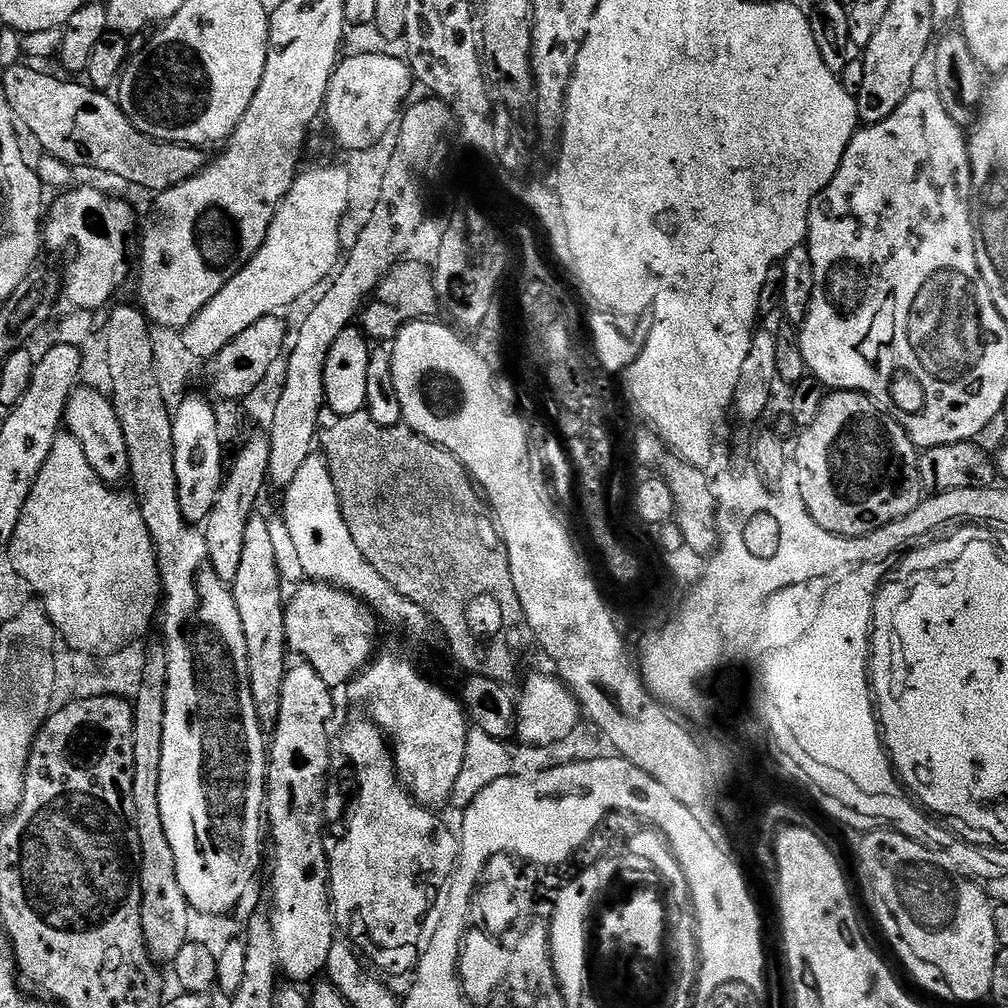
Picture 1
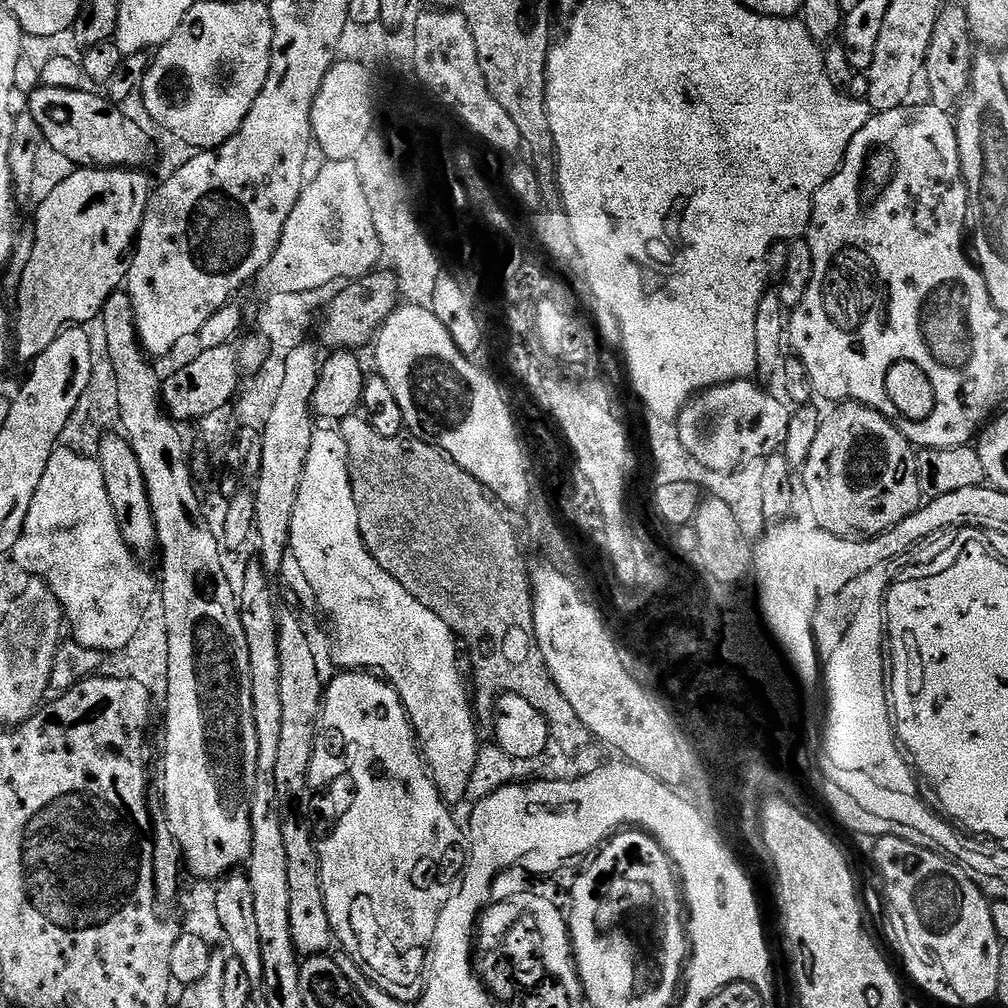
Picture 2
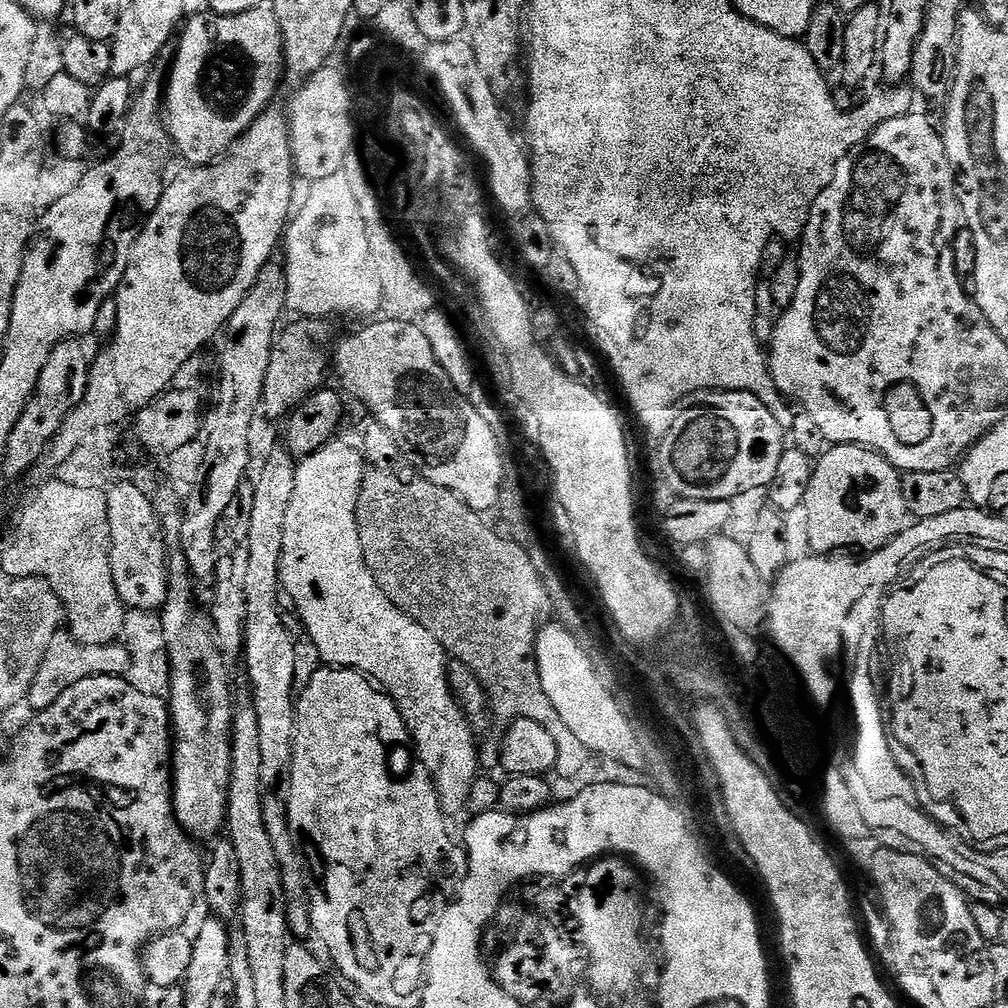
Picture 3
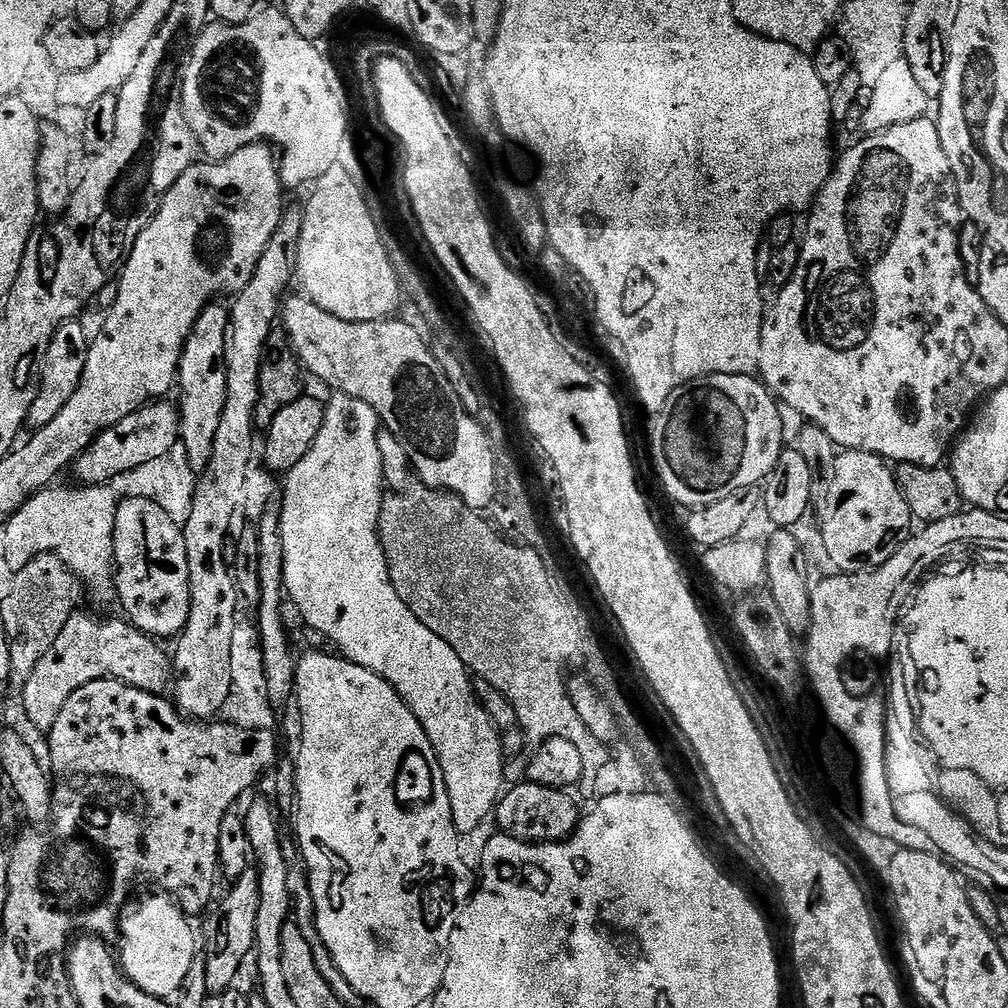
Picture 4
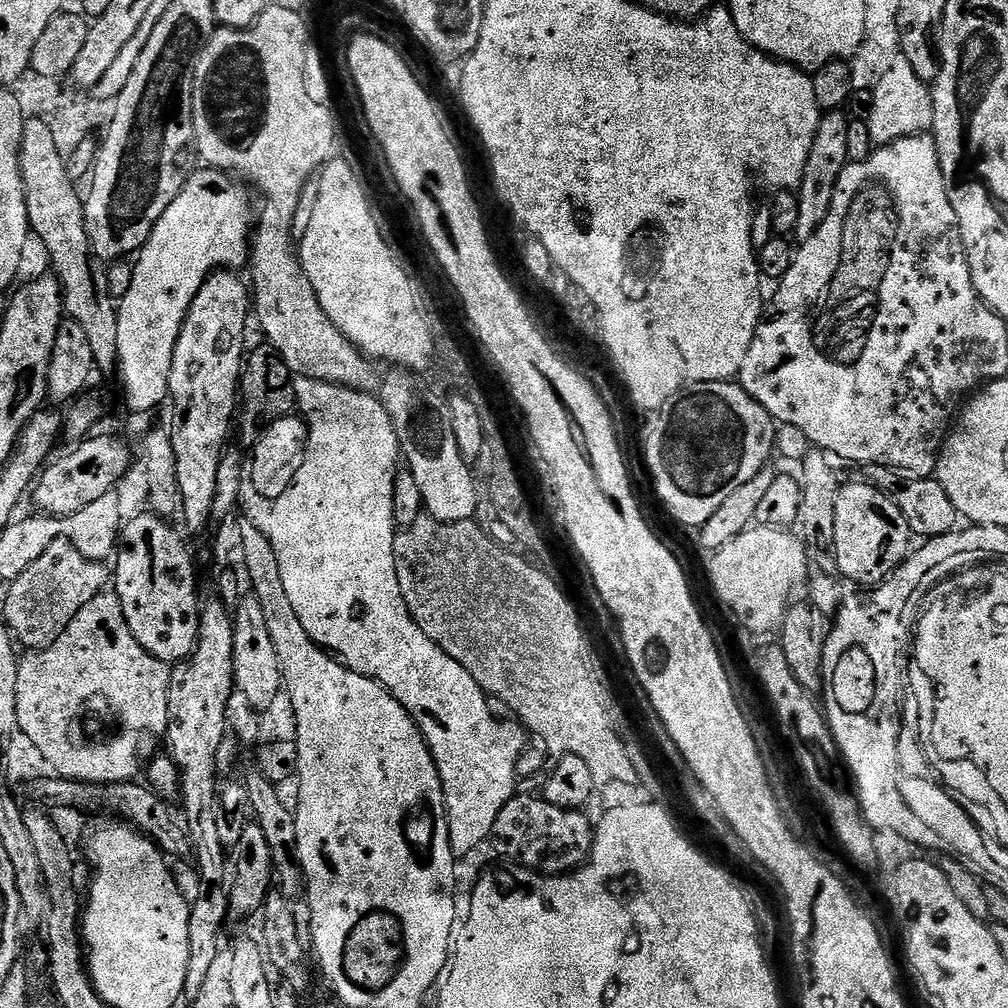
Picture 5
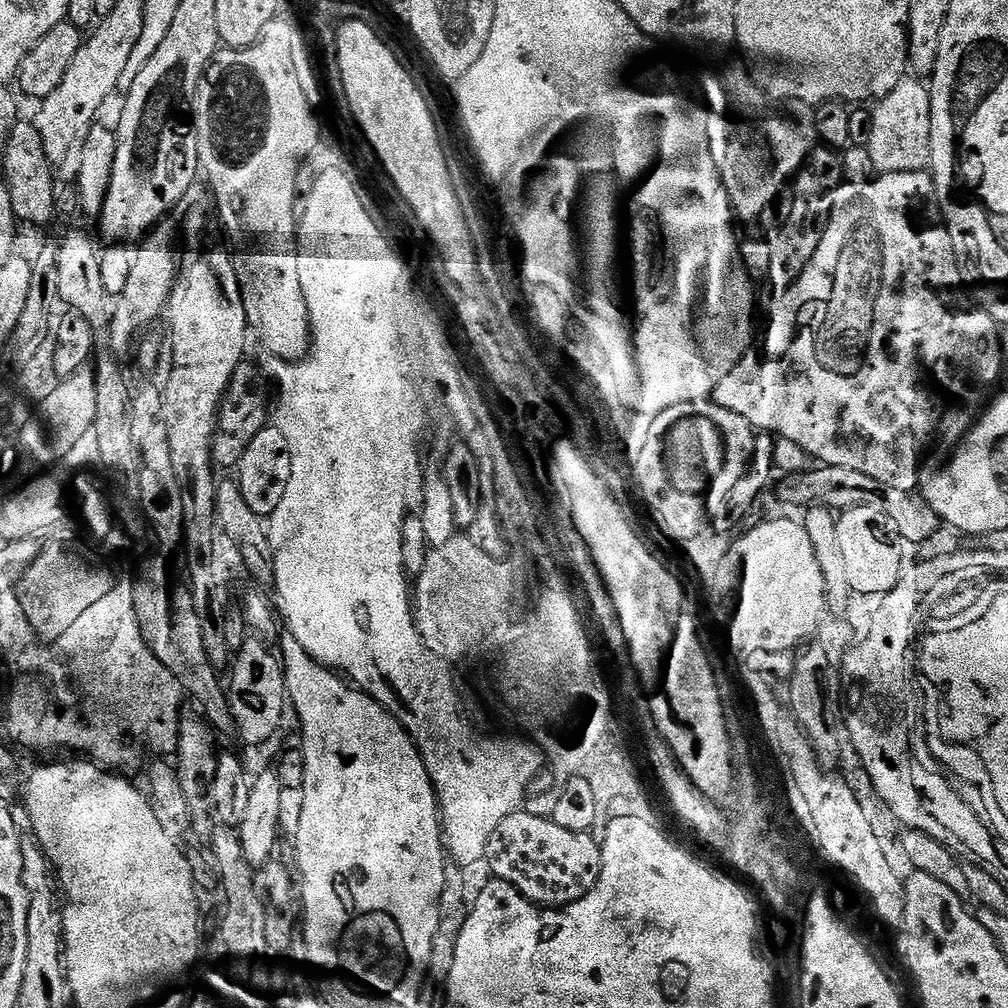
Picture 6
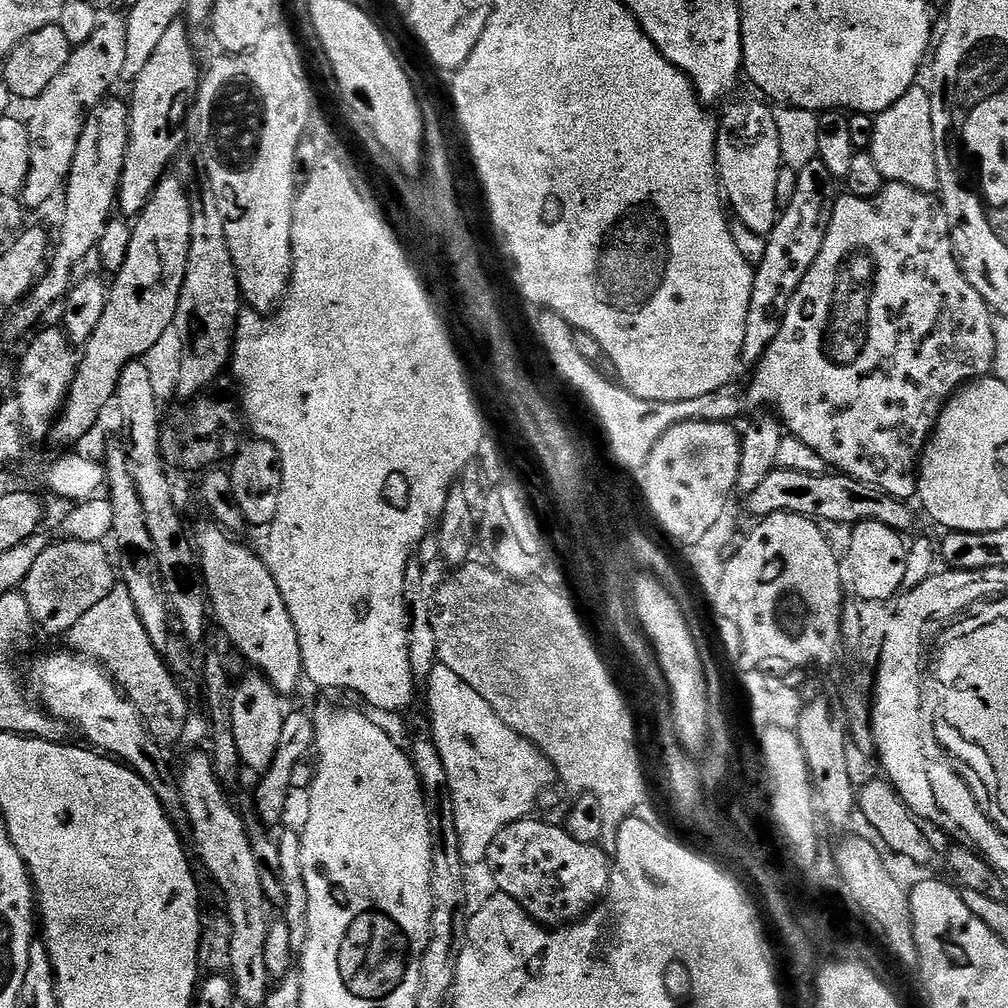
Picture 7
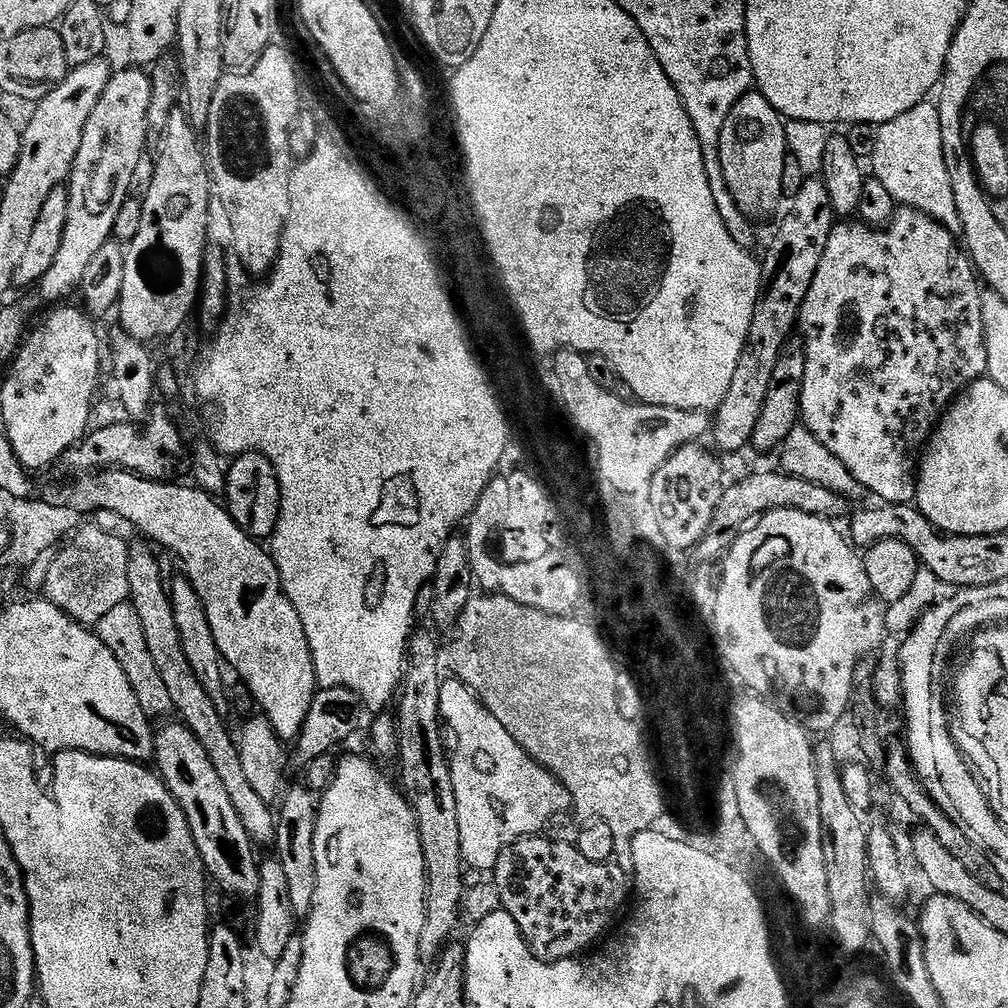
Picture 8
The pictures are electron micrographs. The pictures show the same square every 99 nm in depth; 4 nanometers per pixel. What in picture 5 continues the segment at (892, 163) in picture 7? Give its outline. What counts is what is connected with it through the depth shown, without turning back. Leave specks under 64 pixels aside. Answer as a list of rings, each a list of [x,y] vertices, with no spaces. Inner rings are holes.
[[[900,55],[891,64],[884,79],[872,91],[870,99],[872,99],[872,108],[866,121],[873,145],[885,146],[908,136],[921,135],[935,125],[936,104],[931,96],[931,89],[929,85],[917,78],[913,67],[904,55]]]

